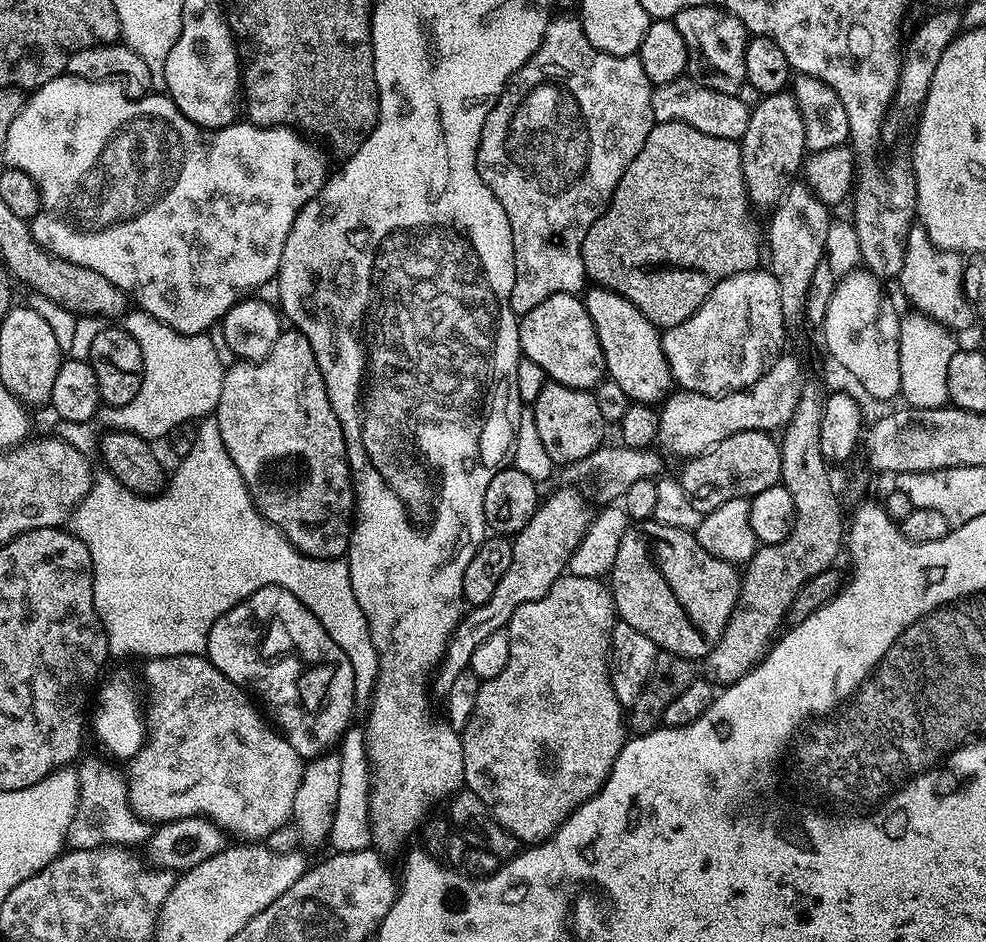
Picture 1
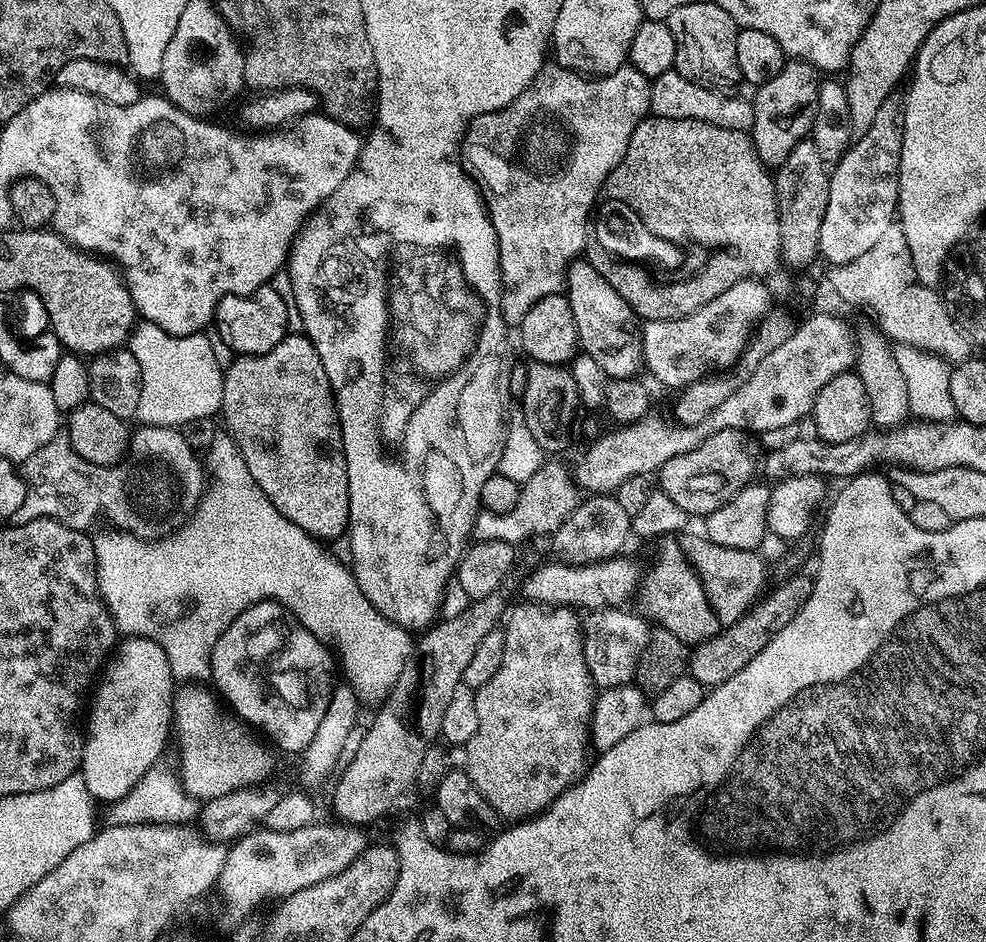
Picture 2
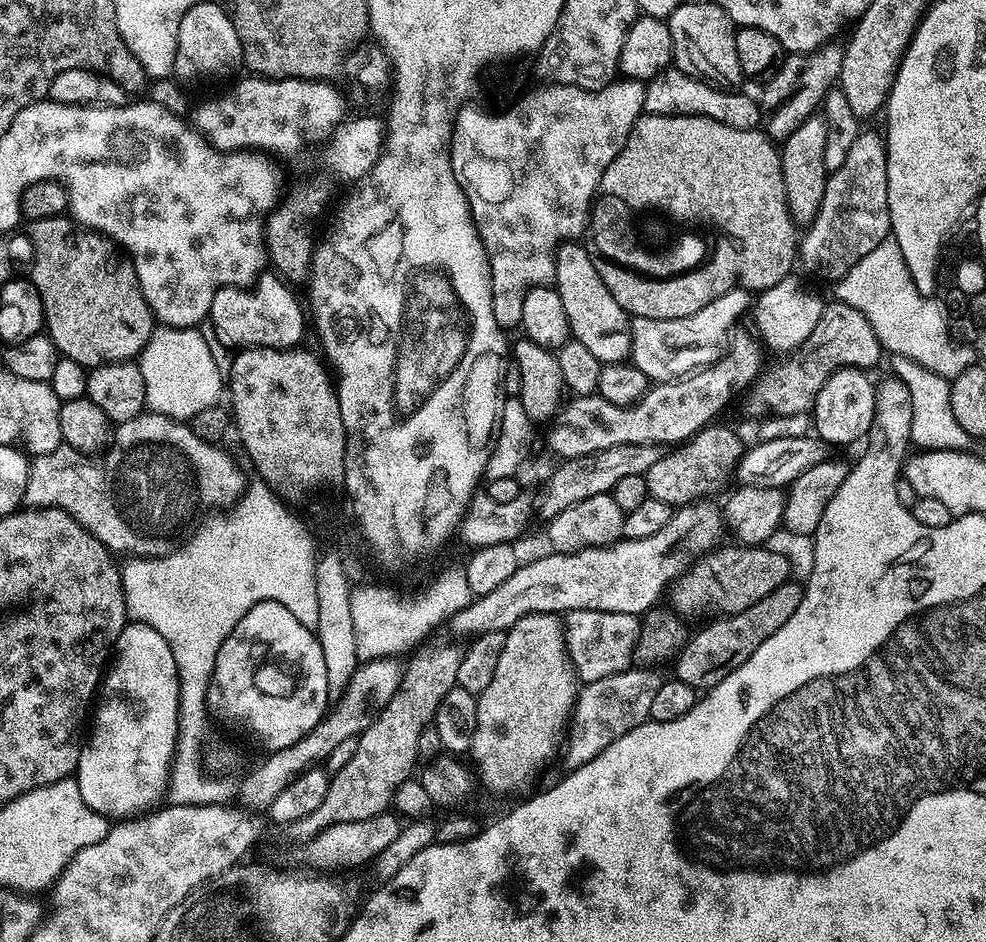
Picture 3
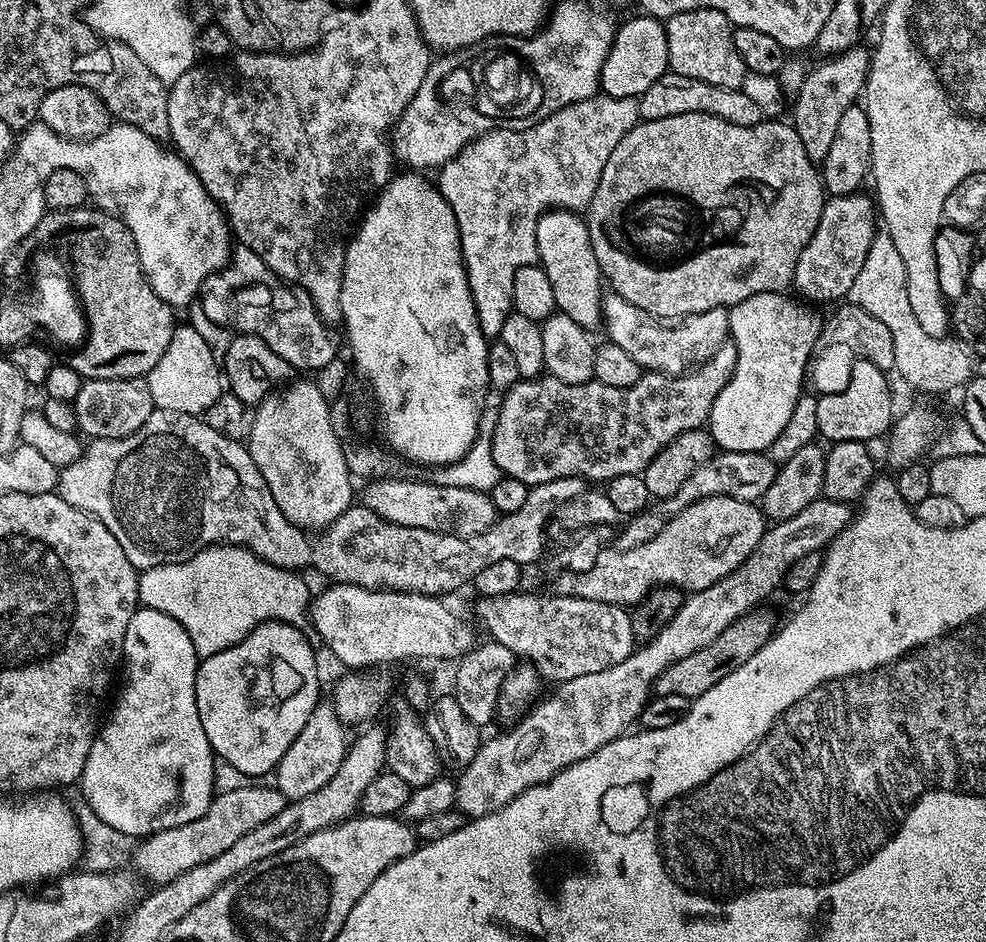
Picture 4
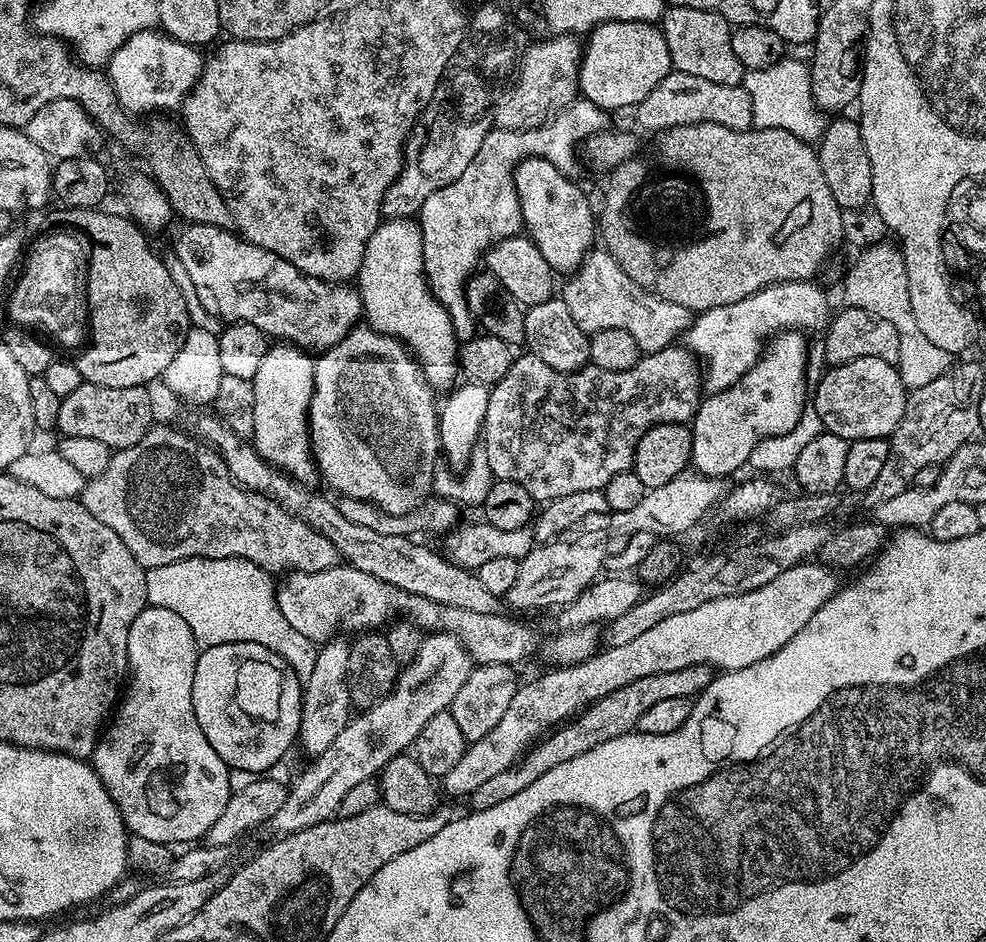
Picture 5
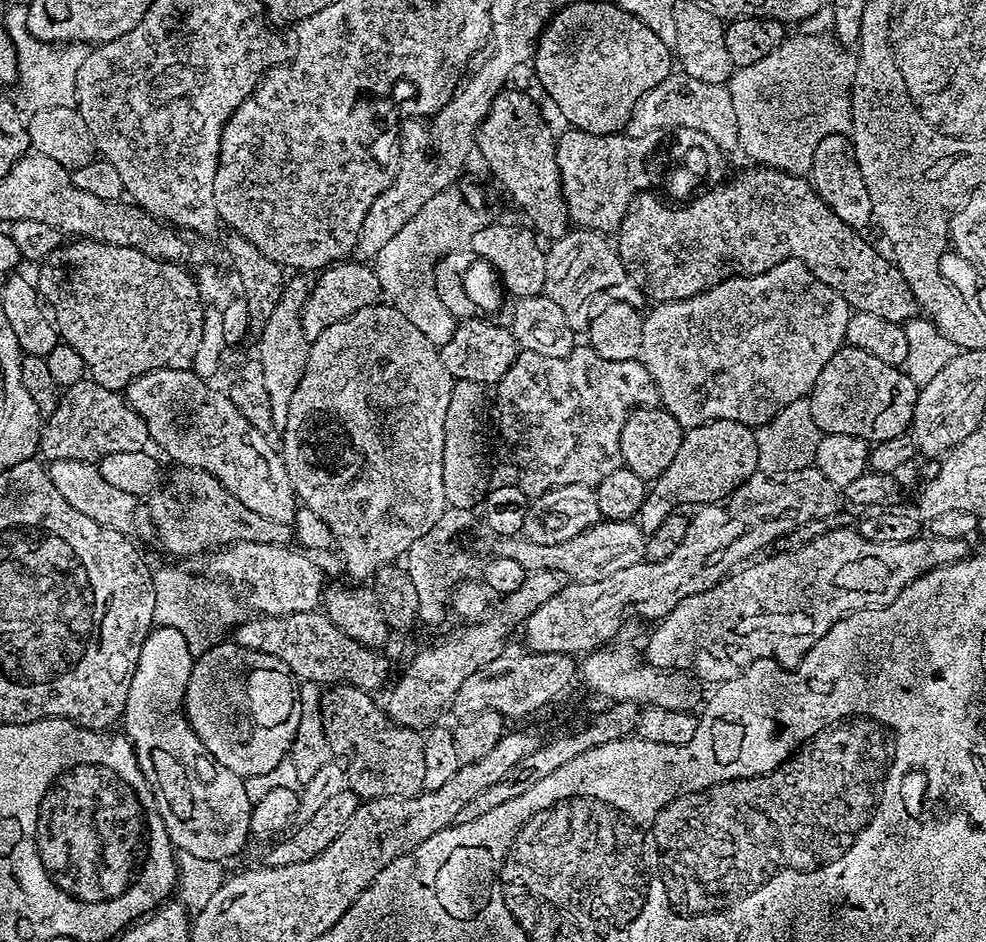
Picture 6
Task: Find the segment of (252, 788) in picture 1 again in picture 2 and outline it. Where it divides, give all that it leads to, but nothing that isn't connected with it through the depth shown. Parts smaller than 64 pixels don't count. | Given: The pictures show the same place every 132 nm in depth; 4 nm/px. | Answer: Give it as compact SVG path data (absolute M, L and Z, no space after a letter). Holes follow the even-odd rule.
M204 686L181 688L184 689L181 692L179 689L172 701L171 731L174 744L176 740L176 752L180 755L178 781L184 791L193 800L203 802L239 788L263 785L263 780L276 764L272 757L273 749L243 720L229 714L225 705L211 691L208 693Z

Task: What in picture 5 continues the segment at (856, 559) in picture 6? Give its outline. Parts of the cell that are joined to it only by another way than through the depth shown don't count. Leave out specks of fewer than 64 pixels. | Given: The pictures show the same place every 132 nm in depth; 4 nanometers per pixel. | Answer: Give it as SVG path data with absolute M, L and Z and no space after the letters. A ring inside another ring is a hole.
M819 562L799 564L790 570L782 570L778 578L766 582L766 586L758 586L758 590L726 598L714 598L714 602L702 602L698 610L686 610L682 614L665 618L663 622L656 623L651 630L646 630L623 646L601 647L582 662L552 666L547 669L549 672L542 673L537 680L528 680L525 684L523 681L517 687L506 714L502 714L501 720L498 721L498 726L494 726L494 730L490 730L486 738L471 741L462 758L458 758L458 763L443 776L443 791L448 791L452 796L471 797L472 792L478 790L478 786L482 786L497 774L502 774L502 770L512 767L537 741L561 727L569 718L606 698L606 694L614 694L614 690L630 686L630 682L638 682L638 678L646 678L650 674L666 674L668 670L686 670L686 666L699 664L709 664L714 670L733 672L770 658L778 650L782 650L782 646L786 646L786 642L790 642L790 638L794 638L794 634L798 634L798 630L802 630L802 626L806 626L806 622L810 622L810 618L814 618L814 614L818 614L818 610L822 610L826 601L838 591L836 576L837 573L833 569Z

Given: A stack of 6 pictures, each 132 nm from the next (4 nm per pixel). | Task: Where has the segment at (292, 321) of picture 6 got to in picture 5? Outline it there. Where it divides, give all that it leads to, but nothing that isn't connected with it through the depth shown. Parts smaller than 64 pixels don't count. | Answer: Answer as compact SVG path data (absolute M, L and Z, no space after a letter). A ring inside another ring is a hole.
M287 342L269 347L258 374L251 380L254 390L254 432L251 443L256 453L300 484L315 485L318 469L308 434L308 407L314 390L315 359L304 349Z

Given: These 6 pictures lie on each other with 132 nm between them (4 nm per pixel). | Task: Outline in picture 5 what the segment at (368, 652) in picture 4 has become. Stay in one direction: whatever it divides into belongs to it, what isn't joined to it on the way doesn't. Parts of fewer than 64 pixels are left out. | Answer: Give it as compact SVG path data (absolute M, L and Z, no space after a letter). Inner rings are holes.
M337 566L317 572L290 572L281 580L284 581L279 581L276 601L278 610L282 610L282 618L286 618L286 622L298 630L298 634L306 634L306 638L313 642L333 639L340 627L351 634L363 634L383 629L389 622L403 618L425 633L448 632L457 636L464 643L464 648L472 653L476 664L520 666L538 648L535 630L520 620L500 616L499 611L474 614L471 610L458 610L458 606L441 606L438 602L430 602L430 598L390 586L390 582L382 582L357 568Z

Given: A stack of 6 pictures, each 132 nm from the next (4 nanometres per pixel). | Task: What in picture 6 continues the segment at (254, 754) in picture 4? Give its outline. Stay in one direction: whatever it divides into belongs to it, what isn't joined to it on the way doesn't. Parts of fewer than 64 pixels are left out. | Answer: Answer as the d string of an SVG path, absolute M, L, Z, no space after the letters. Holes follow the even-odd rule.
M234 642L213 643L209 652L195 657L188 683L186 711L192 729L198 734L202 746L226 770L251 778L272 772L292 751L294 734L298 730L298 688L288 667L270 654L246 650Z

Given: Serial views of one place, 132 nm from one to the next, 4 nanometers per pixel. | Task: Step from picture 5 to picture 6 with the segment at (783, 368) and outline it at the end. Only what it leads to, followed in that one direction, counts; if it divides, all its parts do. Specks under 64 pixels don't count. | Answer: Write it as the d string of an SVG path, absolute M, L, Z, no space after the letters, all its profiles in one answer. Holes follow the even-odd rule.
M715 420L697 428L689 428L682 438L682 446L678 446L678 455L674 458L674 462L670 462L670 466L666 466L666 470L658 479L651 481L638 515L639 526L647 534L658 530L658 526L662 526L664 519L671 516L677 506L684 506L680 504L699 506L725 500L738 486L742 486L742 482L746 482L751 476L757 475L758 469L759 450L756 433L742 422Z

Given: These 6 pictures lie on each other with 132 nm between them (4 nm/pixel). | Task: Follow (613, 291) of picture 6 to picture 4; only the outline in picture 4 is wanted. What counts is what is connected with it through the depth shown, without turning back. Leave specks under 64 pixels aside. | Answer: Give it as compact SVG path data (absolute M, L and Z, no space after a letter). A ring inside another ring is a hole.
M608 294L602 300L604 306L603 331L608 331L607 339L626 350L642 370L663 372L665 376L681 376L689 368L706 362L722 346L728 335L728 309L715 308L702 314L690 314L675 320L646 314L638 306L630 306L626 298Z

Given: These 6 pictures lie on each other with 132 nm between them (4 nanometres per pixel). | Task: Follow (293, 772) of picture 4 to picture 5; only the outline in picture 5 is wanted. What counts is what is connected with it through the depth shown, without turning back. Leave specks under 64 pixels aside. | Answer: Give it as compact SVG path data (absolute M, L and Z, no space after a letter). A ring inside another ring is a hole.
M333 638L316 653L314 670L302 686L302 707L300 710L299 747L309 752L309 757L321 756L330 750L330 744L348 725L354 715L352 695L348 689L348 645L347 639Z

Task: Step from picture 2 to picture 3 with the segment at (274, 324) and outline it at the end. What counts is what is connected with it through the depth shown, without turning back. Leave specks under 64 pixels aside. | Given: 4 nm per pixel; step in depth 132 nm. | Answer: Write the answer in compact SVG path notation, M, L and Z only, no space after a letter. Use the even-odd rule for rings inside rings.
M275 274L261 275L251 286L220 288L218 294L214 294L208 311L214 340L216 335L215 343L225 344L226 347L232 348L231 350L295 349L299 345L296 343L304 336L304 312L291 290L293 291L281 277Z

